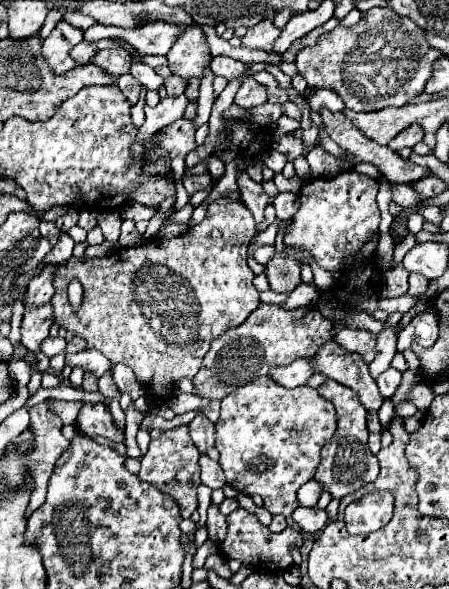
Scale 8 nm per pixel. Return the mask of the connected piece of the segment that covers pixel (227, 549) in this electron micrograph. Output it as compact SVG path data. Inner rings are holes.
M235 509L231 515L227 515L227 533L225 539L221 541L221 555L227 559L237 559L253 569L263 569L263 571L283 571L291 567L293 557L291 549L301 547L305 543L305 537L301 529L297 527L287 527L281 533L271 533L265 525L257 521L255 515L251 515L245 509Z

